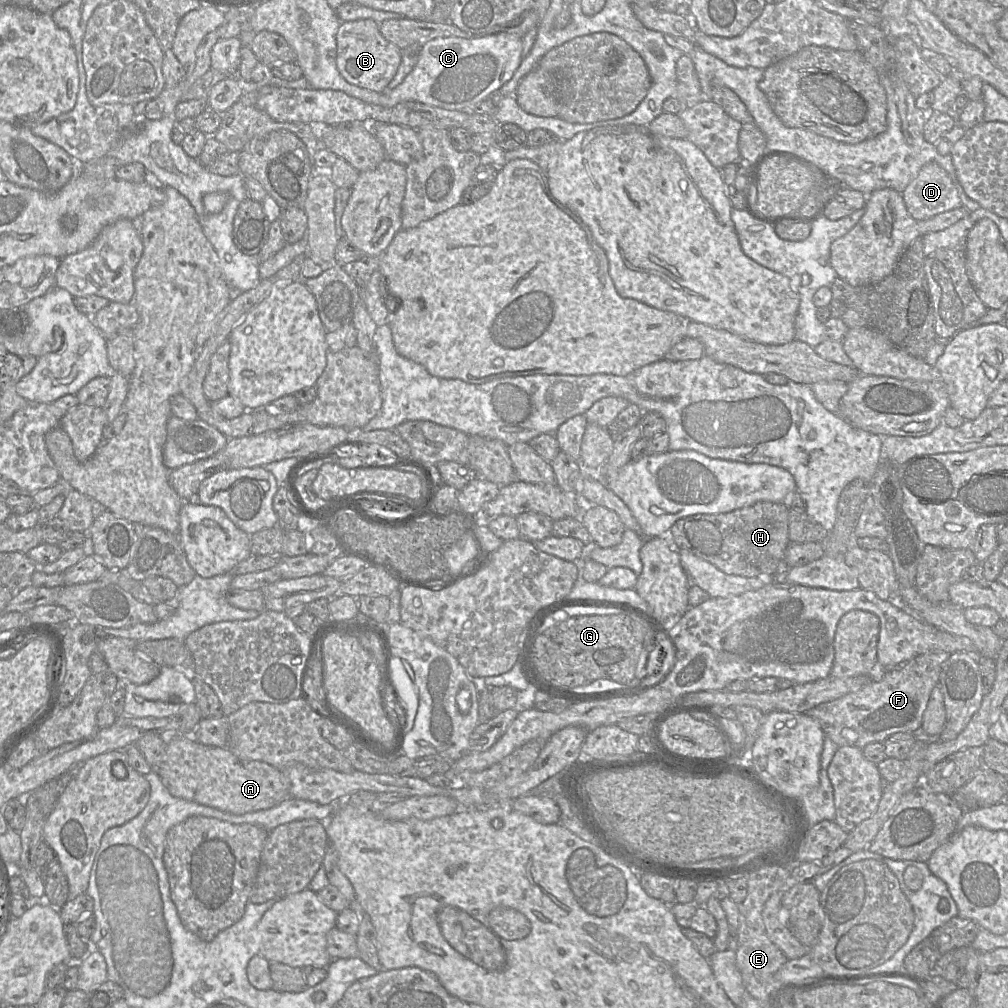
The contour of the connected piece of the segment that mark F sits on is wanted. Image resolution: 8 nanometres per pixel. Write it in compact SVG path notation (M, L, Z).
M932 652L918 655L900 667L887 670L879 682L870 682L858 691L841 698L821 703L805 713L820 723L824 734L838 747L854 746L863 748L873 742L884 742L895 733L911 733L919 738L923 715L928 705L931 692L939 684L942 665L950 657L948 652Z

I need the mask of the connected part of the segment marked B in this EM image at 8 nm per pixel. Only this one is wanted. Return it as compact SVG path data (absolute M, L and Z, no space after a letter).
M372 19L341 22L336 34L336 65L340 75L360 88L383 92L398 71L402 50L387 41Z

